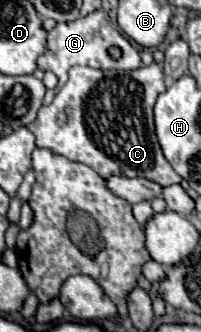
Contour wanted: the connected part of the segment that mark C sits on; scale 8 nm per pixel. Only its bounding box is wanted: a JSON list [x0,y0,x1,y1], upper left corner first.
[29,63,183,187]

